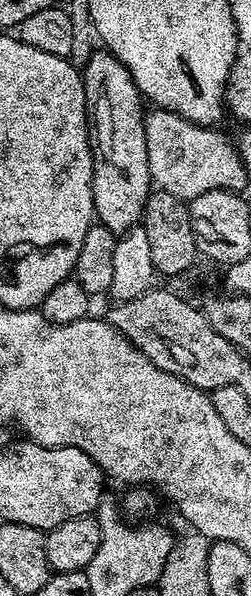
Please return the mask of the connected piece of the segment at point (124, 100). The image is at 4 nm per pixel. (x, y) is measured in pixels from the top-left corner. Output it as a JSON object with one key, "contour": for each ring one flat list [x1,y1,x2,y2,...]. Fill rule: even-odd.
{"contour":[[106,50,95,52,87,60,87,65,82,65,81,73,87,86,99,84,95,94,89,100,89,129,91,152,93,162,93,206,95,207,95,220,103,224,109,231,116,234,128,232,136,227,143,219,145,202,151,197,153,185,149,174,149,150,145,150,145,115,144,97,139,87,133,82,129,70,115,57,115,53]]}

